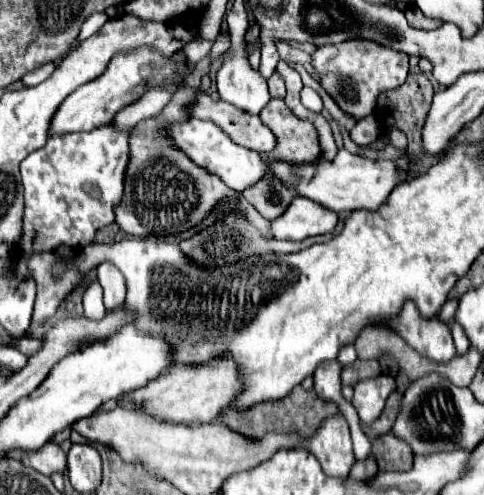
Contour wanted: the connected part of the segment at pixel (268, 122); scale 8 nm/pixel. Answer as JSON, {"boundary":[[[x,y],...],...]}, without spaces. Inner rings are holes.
{"boundary":[[[270,99],[270,103],[260,113],[262,123],[276,135],[276,147],[270,153],[261,153],[264,161],[284,160],[290,164],[314,163],[320,159],[318,131],[310,121],[298,119],[284,103],[284,99]]]}

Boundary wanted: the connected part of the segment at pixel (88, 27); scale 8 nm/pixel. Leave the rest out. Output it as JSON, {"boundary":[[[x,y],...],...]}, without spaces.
{"boundary":[[[94,13],[94,15],[90,15],[90,19],[86,19],[86,23],[82,25],[82,31],[78,35],[78,41],[84,41],[84,39],[92,37],[106,21],[108,21],[106,13]]]}

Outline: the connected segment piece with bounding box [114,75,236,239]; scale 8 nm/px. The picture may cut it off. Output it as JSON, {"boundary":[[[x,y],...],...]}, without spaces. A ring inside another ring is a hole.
{"boundary":[[[202,77],[200,89],[184,87],[180,89],[170,103],[152,119],[140,121],[130,133],[130,161],[124,177],[124,197],[120,205],[114,207],[116,223],[120,229],[134,237],[166,237],[178,235],[194,225],[198,225],[212,207],[216,207],[226,197],[236,197],[236,191],[228,189],[218,175],[210,173],[204,167],[194,165],[180,149],[170,143],[172,139],[166,135],[166,125],[188,121],[188,107],[194,105],[194,99],[206,91],[211,79]],[[144,219],[144,225],[142,221]]]}

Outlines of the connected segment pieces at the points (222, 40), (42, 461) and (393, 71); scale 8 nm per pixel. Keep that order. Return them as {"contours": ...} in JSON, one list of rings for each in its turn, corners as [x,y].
{"contours":[[[[218,35],[218,39],[216,39],[216,41],[214,41],[214,45],[212,45],[210,57],[212,57],[212,59],[220,57],[228,47],[230,47],[230,37],[228,37],[228,35]]],[[[46,443],[42,449],[38,451],[30,451],[24,453],[22,463],[26,467],[36,469],[38,473],[50,477],[56,471],[64,471],[66,469],[66,453],[60,449],[60,445],[56,443]]],[[[354,39],[338,45],[322,45],[312,53],[312,65],[322,79],[322,87],[332,95],[338,107],[358,119],[370,115],[382,91],[400,87],[408,77],[408,55],[378,47],[378,43]]]]}

